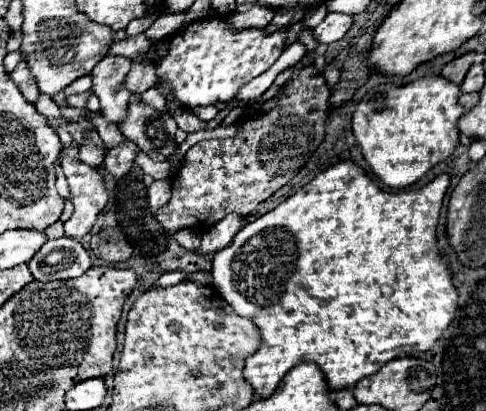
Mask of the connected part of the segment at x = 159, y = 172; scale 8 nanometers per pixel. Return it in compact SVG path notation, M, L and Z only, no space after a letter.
M137 152L135 162L141 166L141 170L149 176L153 176L155 180L163 180L169 178L169 162L153 162L145 152Z

